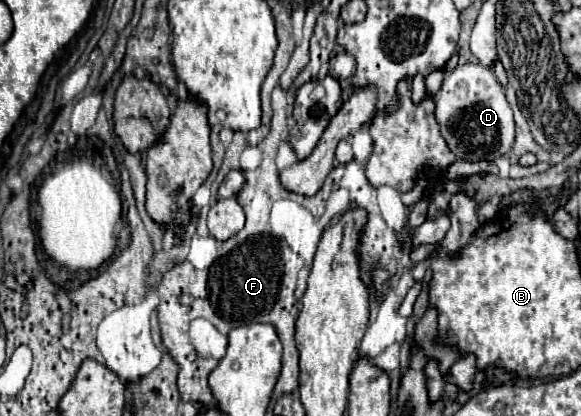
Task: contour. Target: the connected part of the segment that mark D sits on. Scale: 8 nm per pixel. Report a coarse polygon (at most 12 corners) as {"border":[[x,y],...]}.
{"border":[[458,65],[436,93],[436,119],[464,161],[514,143],[496,75]]}

